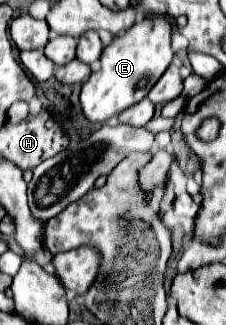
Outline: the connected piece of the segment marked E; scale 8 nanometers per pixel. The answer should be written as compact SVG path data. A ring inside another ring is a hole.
M165 17L143 19L129 31L115 37L111 45L103 49L101 69L91 73L81 89L81 109L91 123L103 123L109 117L119 115L127 107L139 103L151 91L151 85L165 73L173 59L171 51L171 25Z

